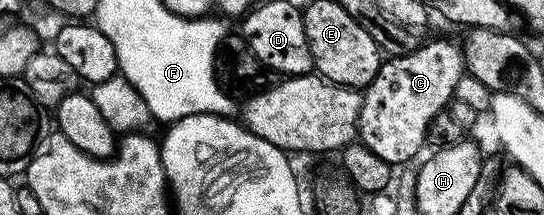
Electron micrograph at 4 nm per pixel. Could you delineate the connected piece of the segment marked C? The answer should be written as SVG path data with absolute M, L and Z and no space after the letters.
M449 40L421 44L403 55L384 59L373 82L362 93L358 139L373 150L377 158L385 158L385 162L392 166L414 161L414 156L425 148L429 122L448 107L462 76L465 76L465 56L460 45L458 48Z

